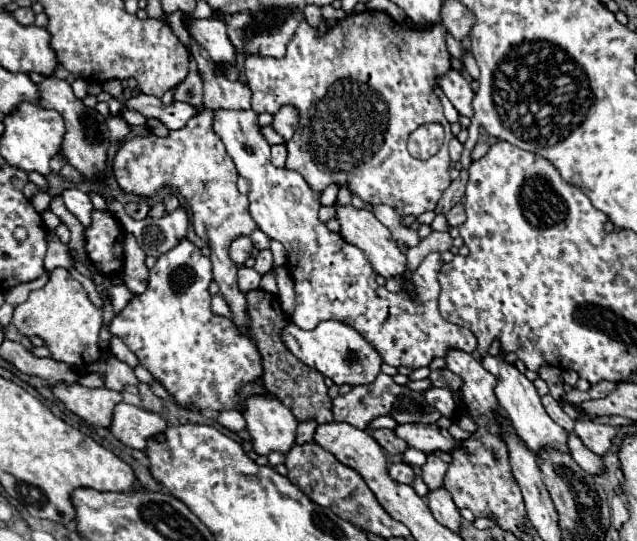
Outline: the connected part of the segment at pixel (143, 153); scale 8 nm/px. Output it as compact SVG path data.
M203 109L201 113L193 115L189 119L189 123L183 129L169 129L167 137L157 137L153 133L149 135L137 135L131 139L125 139L121 143L121 147L117 149L115 157L113 157L113 175L121 187L123 193L129 195L137 195L137 197L151 197L155 195L159 189L171 185L175 187L185 201L191 207L193 215L199 215L203 225L205 225L205 233L207 233L207 243L211 247L211 263L213 263L213 279L219 283L219 291L223 293L223 297L227 299L231 311L233 311L233 321L239 325L239 329L243 333L247 333L247 309L245 309L245 295L237 289L237 265L231 261L229 257L229 245L235 237L239 235L251 235L257 227L257 223L253 221L251 213L249 213L249 201L247 195L241 195L237 191L237 167L233 165L233 159L229 157L229 153L225 151L225 145L221 145L221 139L213 133L213 109Z

